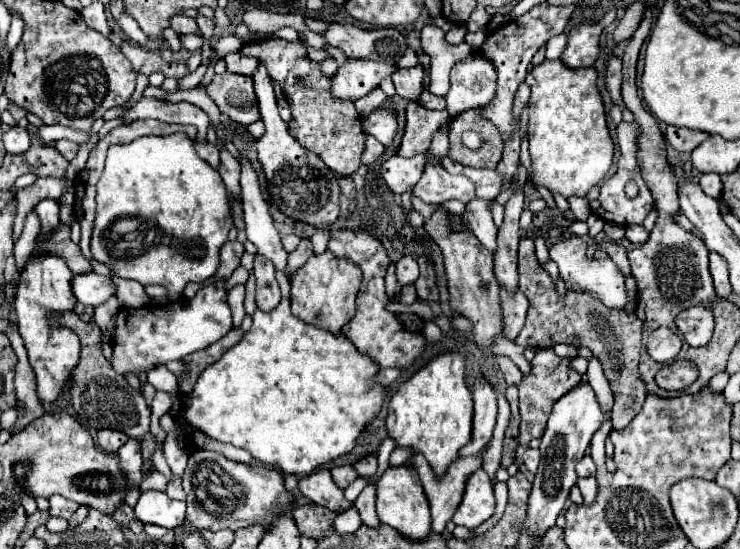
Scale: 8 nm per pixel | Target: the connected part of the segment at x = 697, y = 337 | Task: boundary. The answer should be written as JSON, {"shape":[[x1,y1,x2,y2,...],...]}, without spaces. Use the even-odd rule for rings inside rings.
{"shape":[[694,305,690,309,684,309,676,317,676,325,692,347,706,345,711,340,714,330,712,309,708,305]]}

